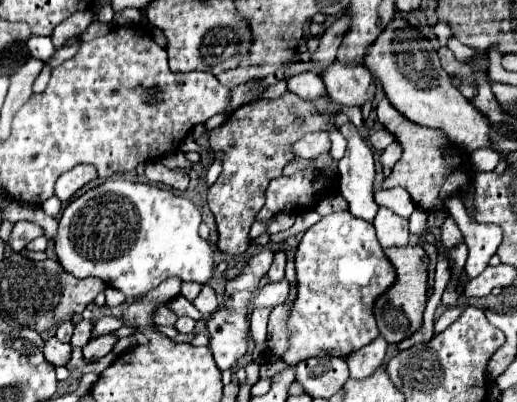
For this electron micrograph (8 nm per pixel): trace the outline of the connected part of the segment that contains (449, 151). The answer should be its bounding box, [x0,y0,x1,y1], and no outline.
[377,99,475,249]

